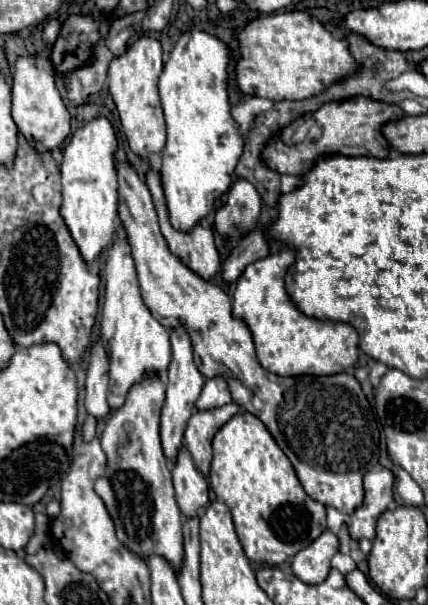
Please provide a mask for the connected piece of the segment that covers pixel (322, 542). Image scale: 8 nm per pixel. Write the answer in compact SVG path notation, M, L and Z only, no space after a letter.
M326 529L306 549L298 551L292 559L294 575L304 583L322 583L330 571L330 559L338 551L338 537Z

